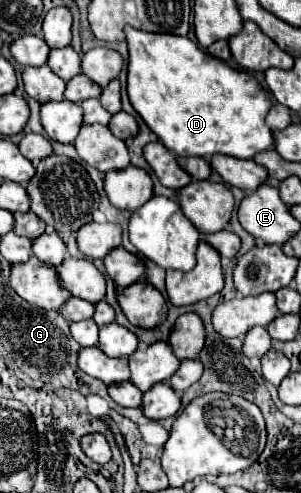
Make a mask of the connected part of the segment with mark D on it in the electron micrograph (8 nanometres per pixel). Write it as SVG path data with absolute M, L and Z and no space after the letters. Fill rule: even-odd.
M125 26L127 46L129 46L129 66L127 66L127 94L137 110L137 114L145 120L145 124L157 134L163 146L177 156L213 156L227 154L235 158L253 158L261 150L273 148L273 134L265 126L265 116L271 108L271 98L259 82L243 70L235 70L221 62L219 58L211 58L207 50L199 48L187 36L173 34L153 34L145 30L137 30Z

